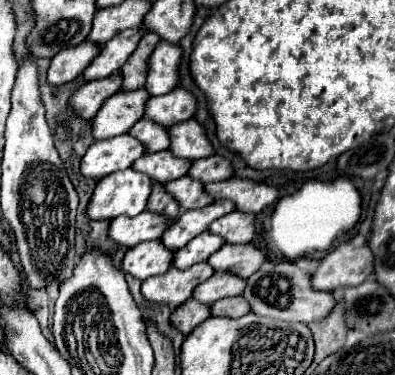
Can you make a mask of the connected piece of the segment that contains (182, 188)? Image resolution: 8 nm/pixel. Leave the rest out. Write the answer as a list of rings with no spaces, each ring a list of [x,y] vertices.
[[[191,176],[177,178],[169,184],[165,184],[167,192],[173,192],[173,198],[181,204],[183,210],[193,210],[193,208],[203,208],[207,202],[213,204],[213,196],[205,192],[205,184],[193,180]]]

